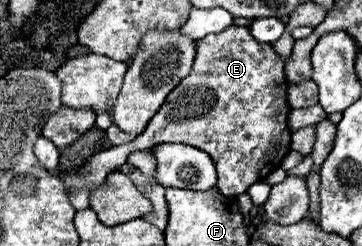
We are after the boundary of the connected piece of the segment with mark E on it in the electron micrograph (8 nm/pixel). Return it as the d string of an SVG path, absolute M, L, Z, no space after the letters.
M230 26L220 34L208 34L198 40L190 76L170 92L146 130L130 144L112 146L110 152L96 152L88 164L84 164L84 174L74 172L66 178L70 204L76 210L90 208L90 192L100 188L106 178L122 166L122 160L126 160L130 152L146 150L162 142L180 142L208 152L216 162L218 190L224 196L244 194L254 182L274 172L290 152L290 106L286 88L284 62L270 44L254 40L248 28Z

